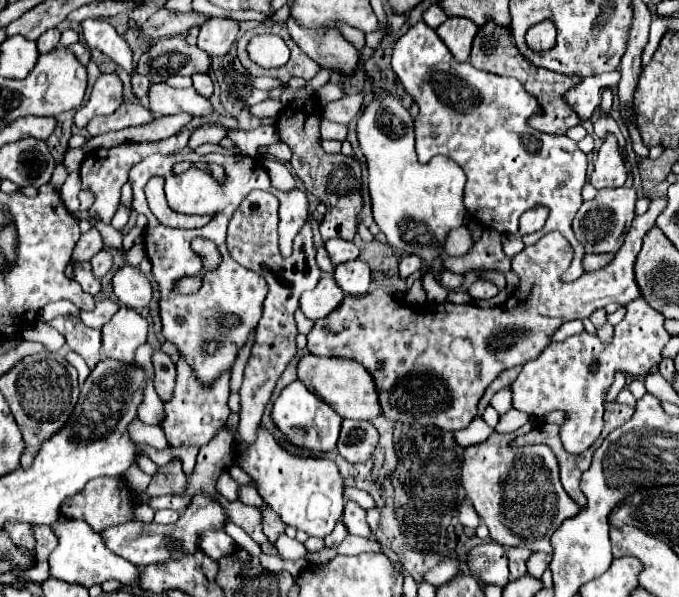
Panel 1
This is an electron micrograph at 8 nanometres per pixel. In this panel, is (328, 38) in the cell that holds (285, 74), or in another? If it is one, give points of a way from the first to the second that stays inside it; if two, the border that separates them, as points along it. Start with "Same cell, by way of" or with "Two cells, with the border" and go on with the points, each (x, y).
Two cells, with the border (282, 23), (290, 34), (291, 40), (310, 59), (313, 59), (321, 66)

